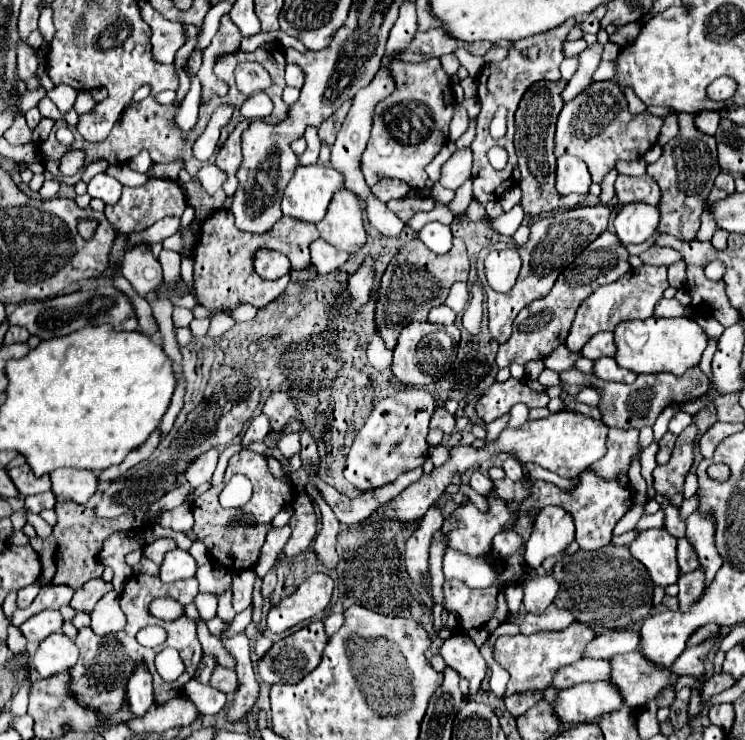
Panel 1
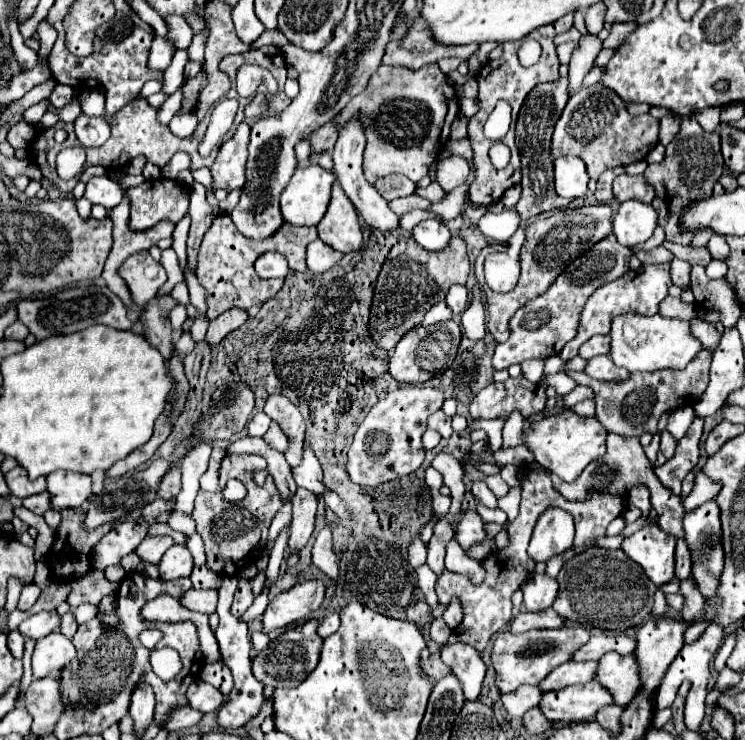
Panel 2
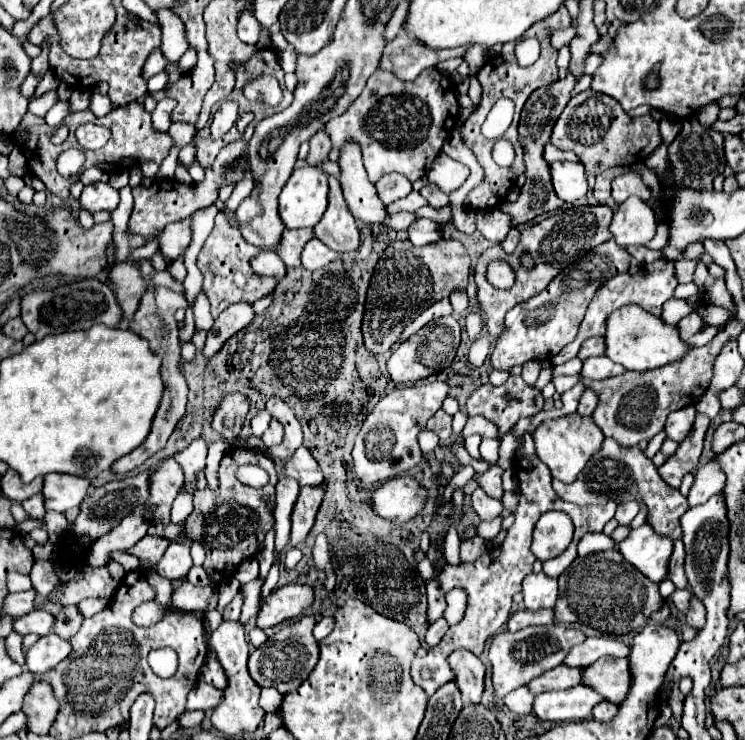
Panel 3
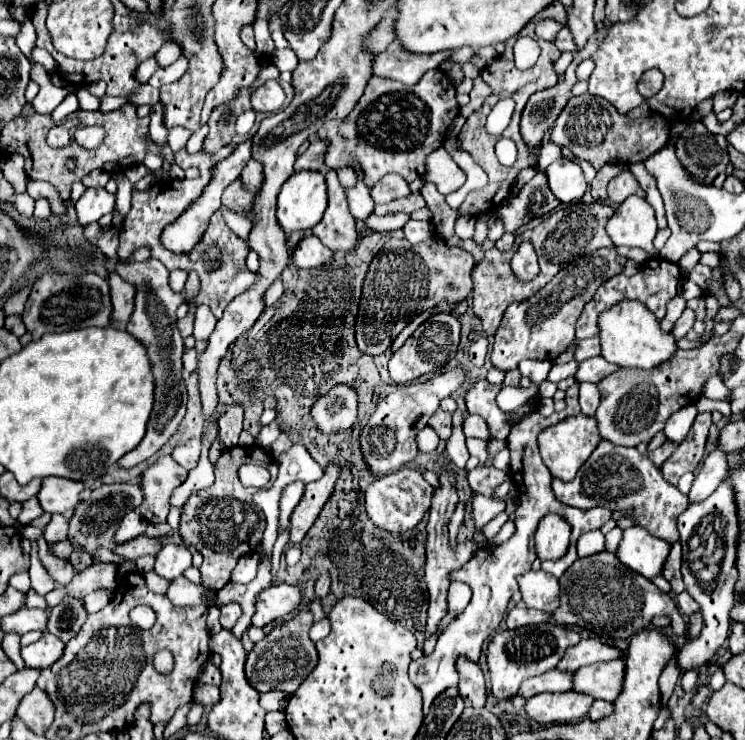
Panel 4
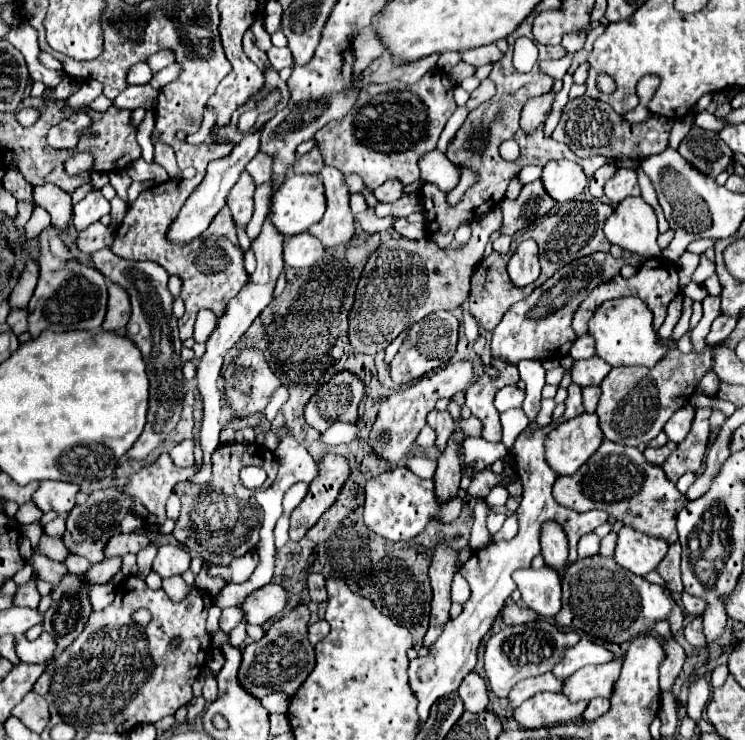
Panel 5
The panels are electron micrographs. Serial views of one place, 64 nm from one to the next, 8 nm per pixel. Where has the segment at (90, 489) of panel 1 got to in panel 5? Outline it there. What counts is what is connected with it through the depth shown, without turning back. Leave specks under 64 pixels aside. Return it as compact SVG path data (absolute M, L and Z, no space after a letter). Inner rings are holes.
M44 480L40 482L38 490L32 496L32 502L42 510L56 510L60 514L70 512L74 508L74 496L78 492L76 484L66 484L66 482L54 482L54 480Z

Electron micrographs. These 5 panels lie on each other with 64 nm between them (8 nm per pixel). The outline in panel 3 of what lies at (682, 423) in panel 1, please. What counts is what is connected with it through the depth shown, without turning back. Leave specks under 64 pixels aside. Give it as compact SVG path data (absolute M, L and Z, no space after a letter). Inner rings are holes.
M694 406L682 408L680 412L672 412L672 416L668 416L668 420L666 420L664 432L668 434L668 438L672 438L676 442L682 442L686 438L686 434L690 432L692 424L694 424L694 418L696 418L696 408Z

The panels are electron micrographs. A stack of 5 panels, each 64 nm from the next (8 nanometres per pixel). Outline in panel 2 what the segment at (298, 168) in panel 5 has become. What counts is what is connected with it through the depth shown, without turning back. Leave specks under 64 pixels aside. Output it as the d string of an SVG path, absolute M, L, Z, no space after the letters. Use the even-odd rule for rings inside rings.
M332 122L320 126L316 132L312 132L312 136L308 138L310 140L310 146L312 146L312 152L314 154L320 154L320 152L332 152L334 144L336 144L336 126Z

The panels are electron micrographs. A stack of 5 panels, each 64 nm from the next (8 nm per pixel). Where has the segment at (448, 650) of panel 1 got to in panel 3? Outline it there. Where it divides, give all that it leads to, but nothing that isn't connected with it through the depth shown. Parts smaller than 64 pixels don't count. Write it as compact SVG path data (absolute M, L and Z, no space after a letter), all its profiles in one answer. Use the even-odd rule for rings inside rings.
M456 650L448 658L454 674L456 674L456 686L462 692L462 698L472 704L480 704L482 692L484 692L484 664L478 656L474 656L468 650Z

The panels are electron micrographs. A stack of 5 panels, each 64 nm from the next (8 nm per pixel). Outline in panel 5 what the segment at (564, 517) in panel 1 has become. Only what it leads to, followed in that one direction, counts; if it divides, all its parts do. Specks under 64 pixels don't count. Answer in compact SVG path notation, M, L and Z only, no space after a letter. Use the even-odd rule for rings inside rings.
M546 522L542 528L542 556L550 568L554 568L558 574L564 574L570 566L568 562L568 538L560 524Z

